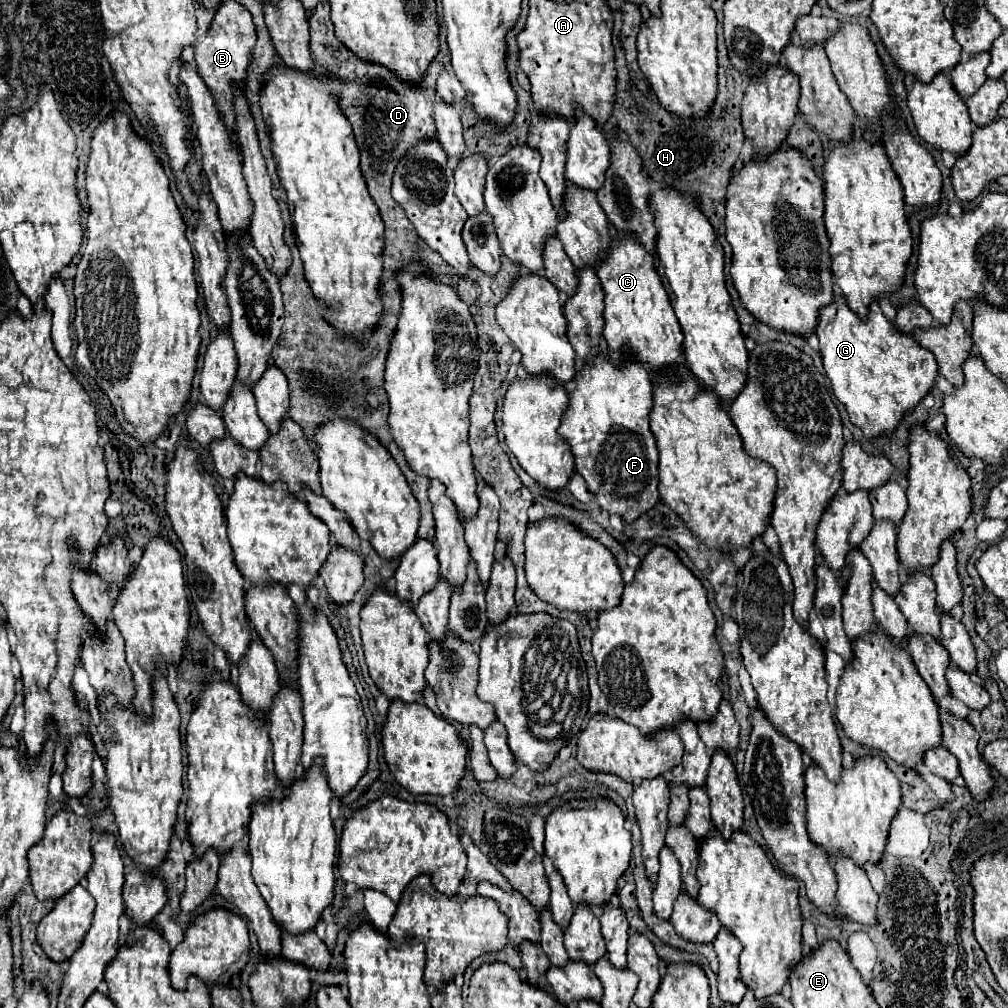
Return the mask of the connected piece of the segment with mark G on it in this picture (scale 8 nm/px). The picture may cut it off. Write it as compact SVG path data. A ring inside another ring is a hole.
M835 294L833 302L819 310L815 332L819 336L823 368L831 380L833 394L845 404L851 422L861 426L867 438L891 432L903 414L913 408L935 382L935 356L919 348L913 336L893 328L877 302L871 302L867 318L859 318L859 314L847 306L843 294Z

